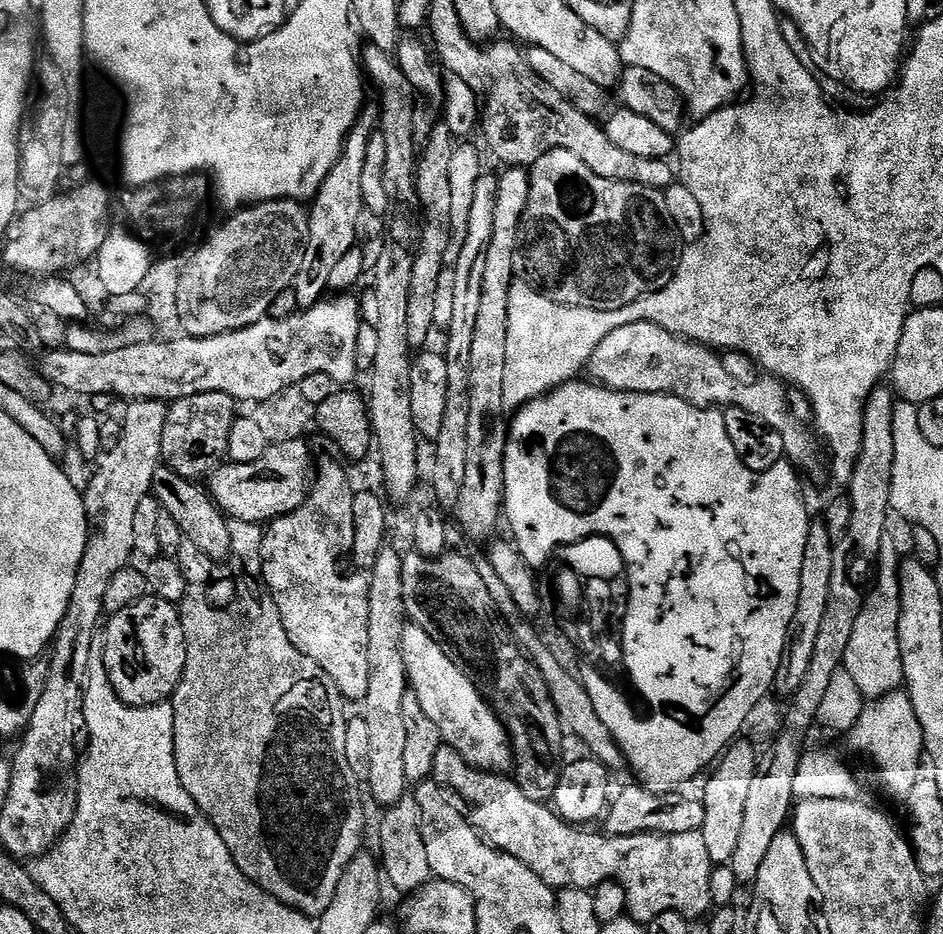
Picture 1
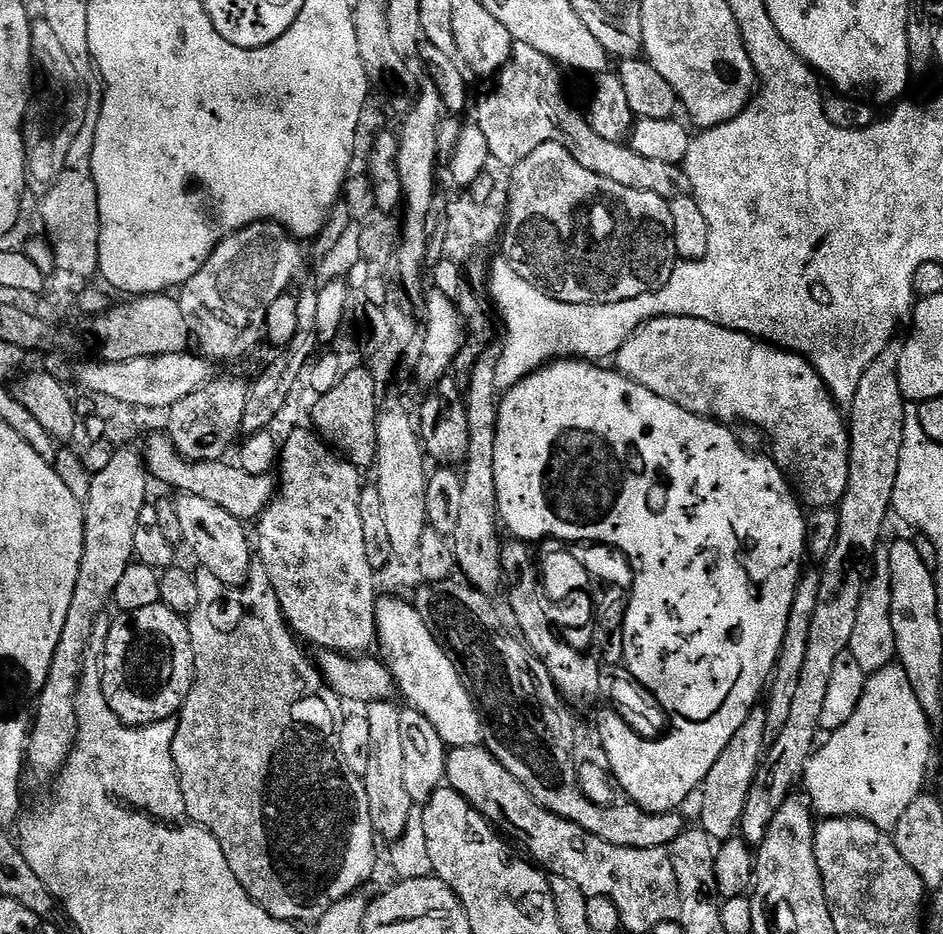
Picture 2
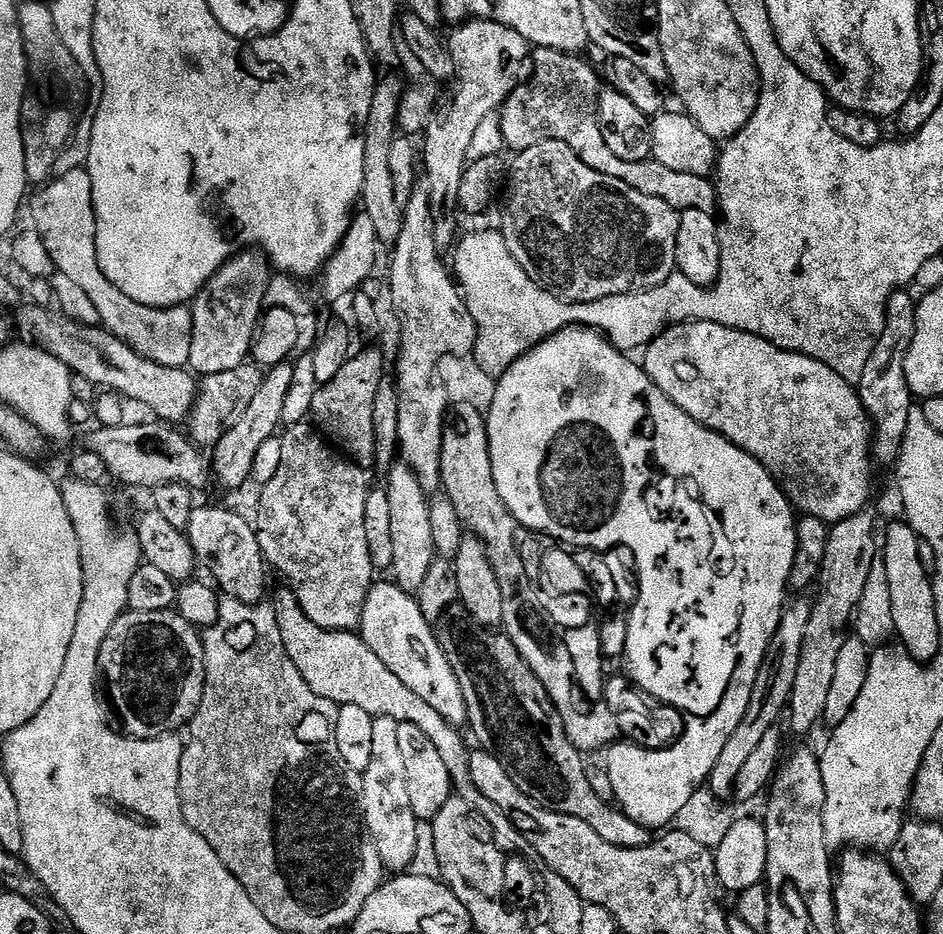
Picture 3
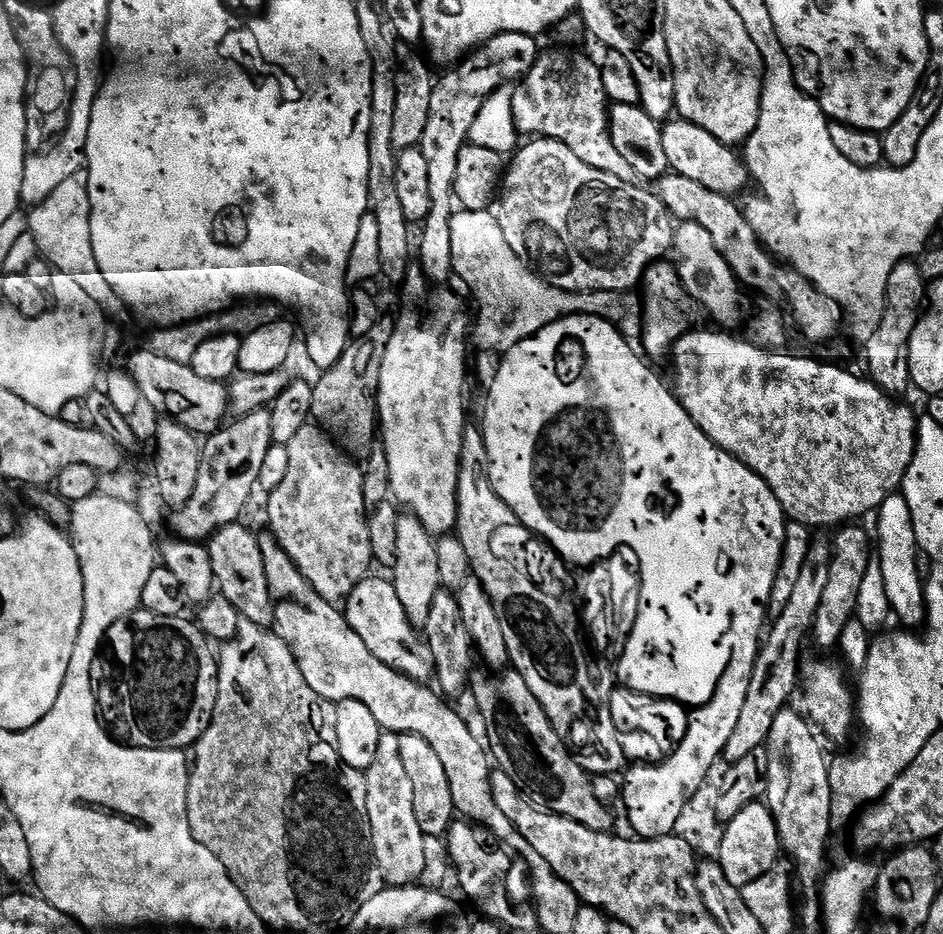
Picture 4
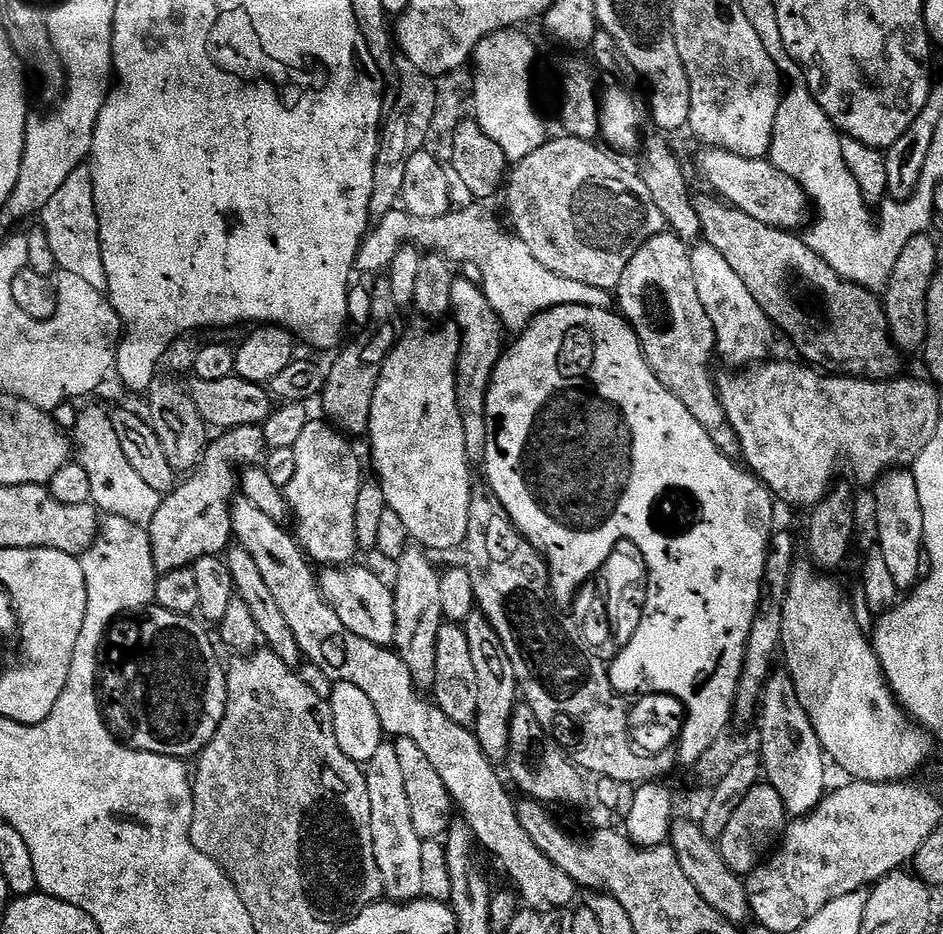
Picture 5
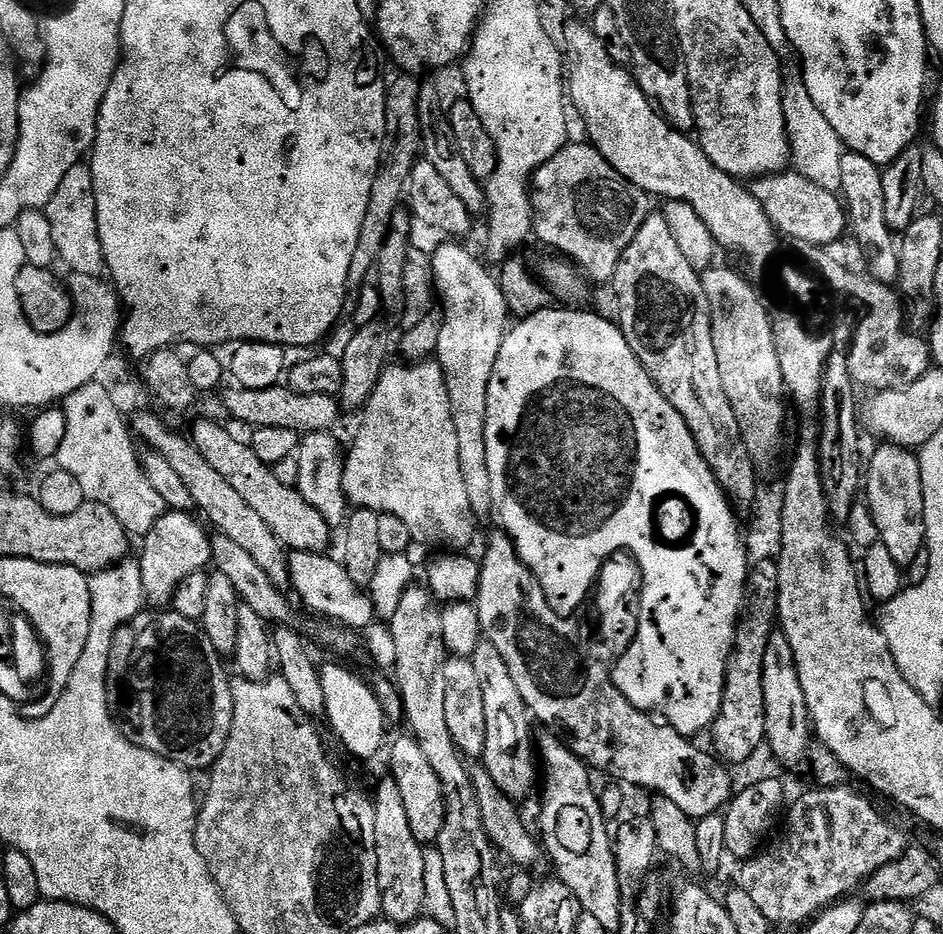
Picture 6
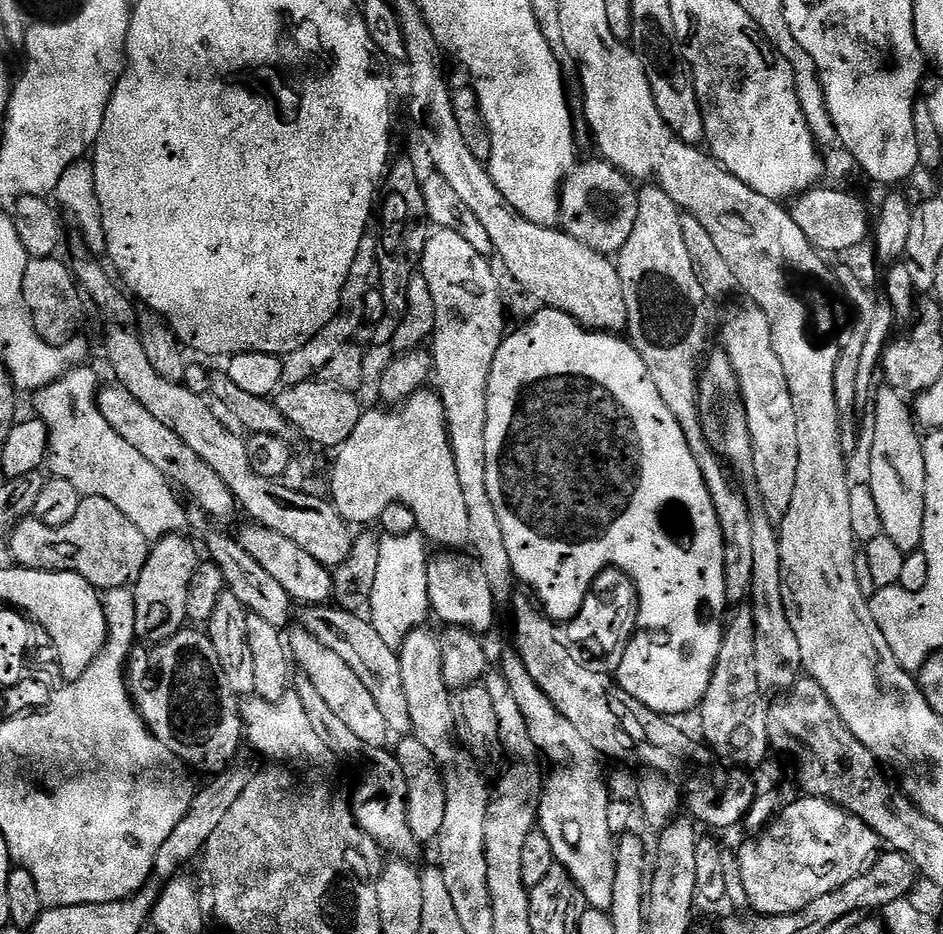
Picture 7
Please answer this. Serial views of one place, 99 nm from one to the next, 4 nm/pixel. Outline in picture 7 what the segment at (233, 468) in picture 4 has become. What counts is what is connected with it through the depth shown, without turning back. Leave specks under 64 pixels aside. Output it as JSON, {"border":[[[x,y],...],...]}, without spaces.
{"border":[[[181,533],[159,537],[149,549],[146,566],[132,588],[137,637],[149,636],[152,642],[169,640],[189,623],[186,598],[190,595],[190,578],[194,578],[194,570],[202,560],[186,537]]]}

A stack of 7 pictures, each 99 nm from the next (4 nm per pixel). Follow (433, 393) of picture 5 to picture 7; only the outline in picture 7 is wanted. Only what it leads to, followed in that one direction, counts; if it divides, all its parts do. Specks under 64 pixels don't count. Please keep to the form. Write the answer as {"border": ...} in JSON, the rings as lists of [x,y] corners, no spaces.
{"border":[[[421,390],[416,392],[410,398],[406,398],[403,404],[398,404],[389,407],[385,410],[383,407],[376,408],[373,412],[365,411],[361,415],[358,426],[354,426],[354,434],[350,434],[350,438],[346,438],[346,442],[341,444],[339,448],[335,449],[334,456],[336,456],[336,461],[332,464],[332,493],[330,493],[330,499],[332,505],[338,510],[338,514],[341,518],[348,521],[349,525],[357,526],[356,524],[364,524],[360,526],[368,526],[371,522],[379,521],[382,510],[386,510],[386,506],[391,504],[404,504],[407,508],[411,508],[414,518],[416,519],[416,527],[421,533],[433,545],[439,546],[444,550],[460,550],[468,544],[468,539],[470,538],[470,521],[468,516],[468,511],[466,510],[466,502],[464,501],[462,495],[462,486],[458,483],[458,470],[454,466],[454,454],[452,453],[452,447],[450,446],[450,438],[448,437],[448,419],[444,413],[444,407],[440,401],[439,391],[432,390]]]}

